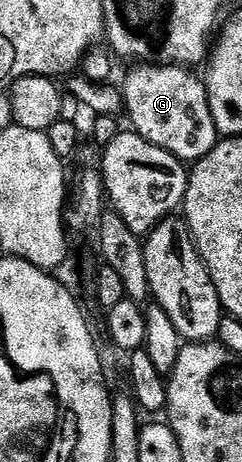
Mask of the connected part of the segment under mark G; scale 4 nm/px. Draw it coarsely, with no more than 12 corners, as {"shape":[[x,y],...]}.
{"shape":[[134,65],[129,126],[198,163],[219,143],[206,84],[186,65]]}

